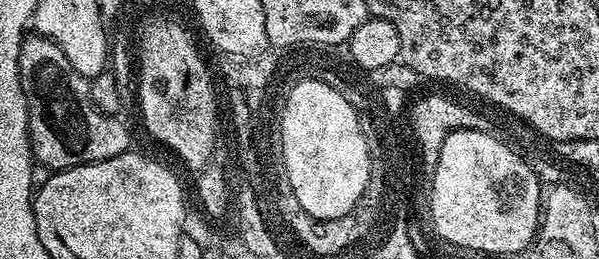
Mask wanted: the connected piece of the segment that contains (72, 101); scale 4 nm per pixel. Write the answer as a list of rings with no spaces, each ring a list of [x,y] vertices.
[[[30,34],[21,42],[19,49],[19,77],[23,85],[23,93],[27,101],[29,114],[29,146],[33,149],[34,160],[50,172],[66,171],[84,163],[107,161],[111,157],[119,157],[130,150],[129,131],[120,122],[120,118],[104,115],[91,105],[89,96],[89,80],[85,79],[63,57],[63,49],[55,45],[44,35]]]

